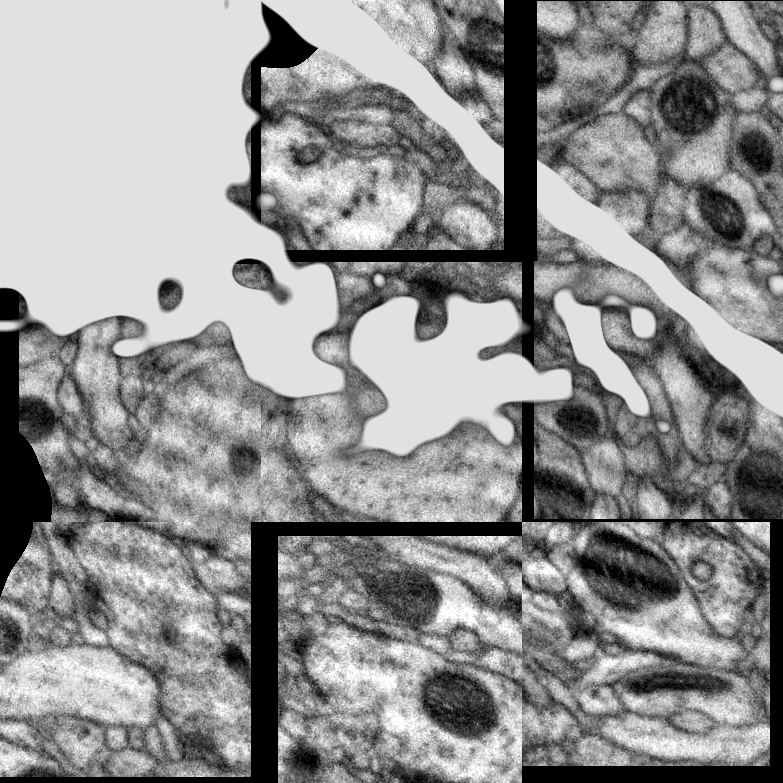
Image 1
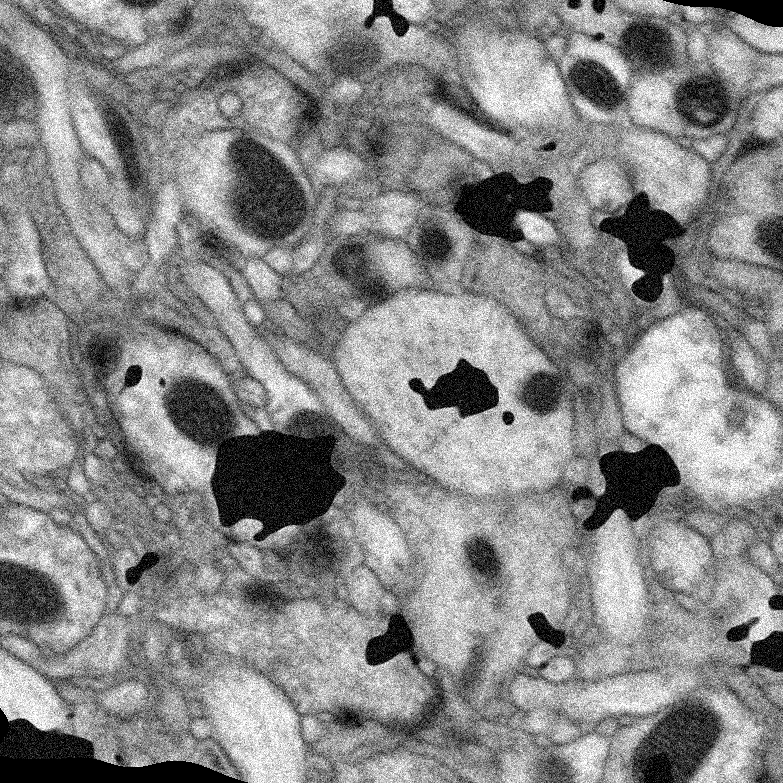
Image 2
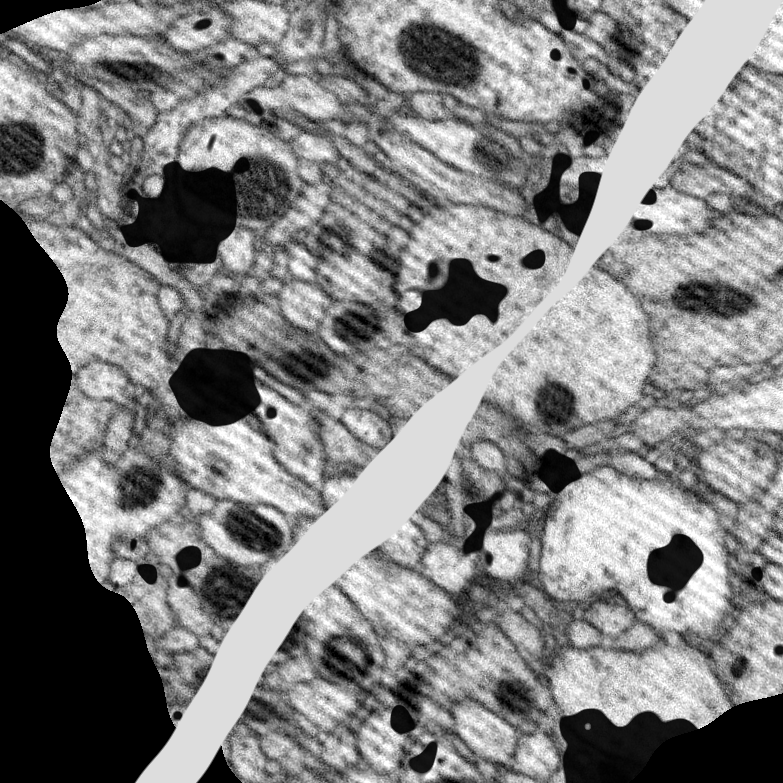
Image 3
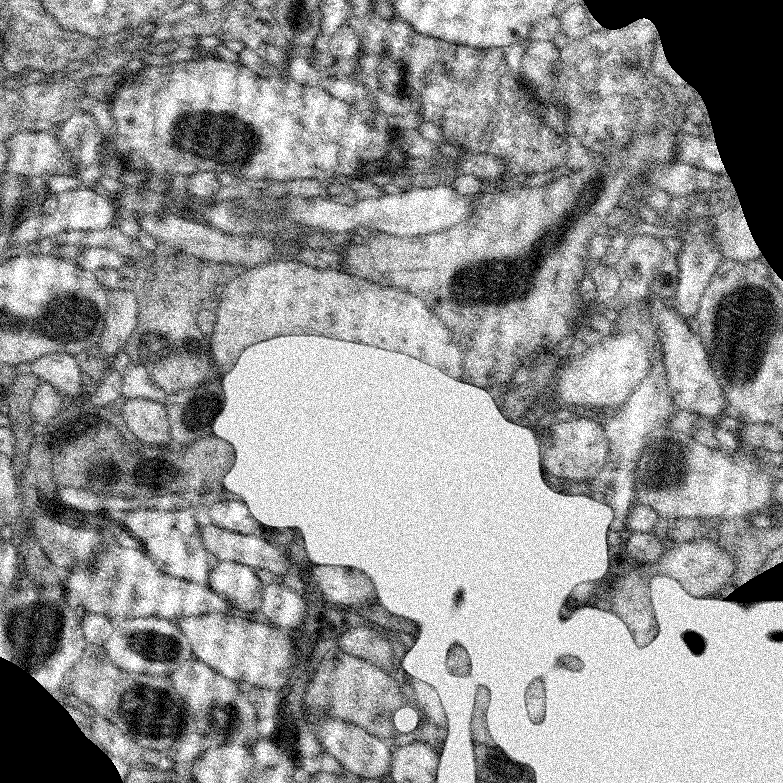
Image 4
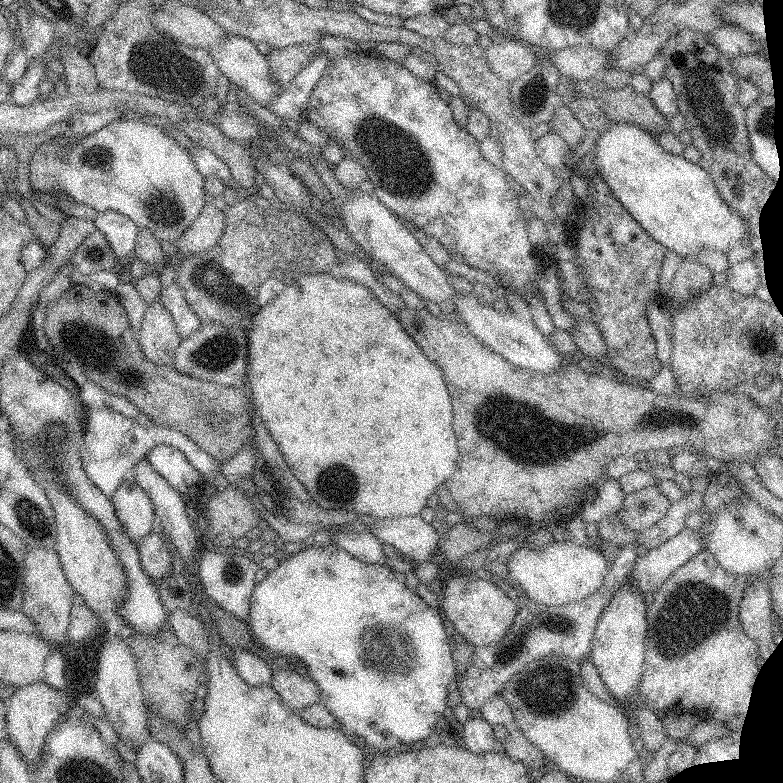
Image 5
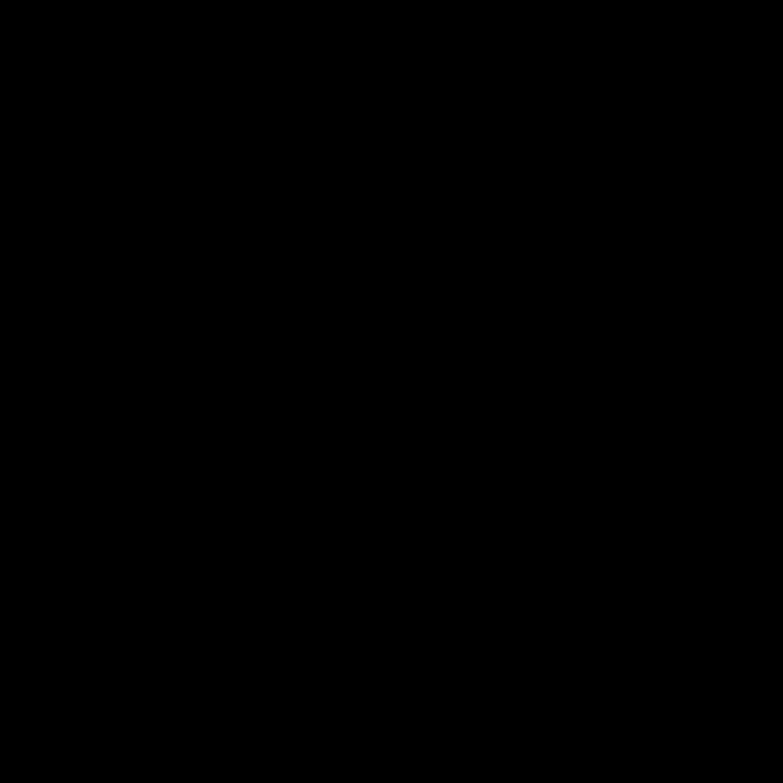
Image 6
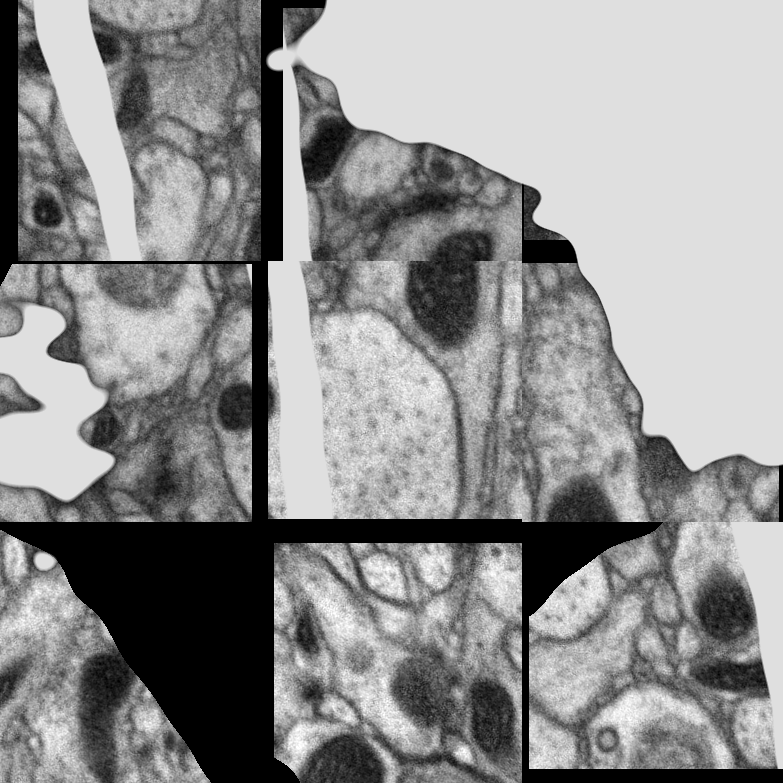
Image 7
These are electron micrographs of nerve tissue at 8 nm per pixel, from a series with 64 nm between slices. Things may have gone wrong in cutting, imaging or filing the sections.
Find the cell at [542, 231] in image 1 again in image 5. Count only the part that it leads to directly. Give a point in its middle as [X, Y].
[154, 559]

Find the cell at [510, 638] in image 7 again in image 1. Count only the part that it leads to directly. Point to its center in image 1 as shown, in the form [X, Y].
[606, 464]

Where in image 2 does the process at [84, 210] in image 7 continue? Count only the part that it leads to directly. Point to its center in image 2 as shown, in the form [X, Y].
[338, 165]

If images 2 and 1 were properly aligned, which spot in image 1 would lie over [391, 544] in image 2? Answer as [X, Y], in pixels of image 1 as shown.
[245, 538]

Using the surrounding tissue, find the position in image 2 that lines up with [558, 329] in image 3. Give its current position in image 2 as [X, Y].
[482, 426]

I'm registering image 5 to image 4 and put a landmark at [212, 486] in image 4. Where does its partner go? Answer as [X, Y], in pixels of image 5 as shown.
[171, 423]

